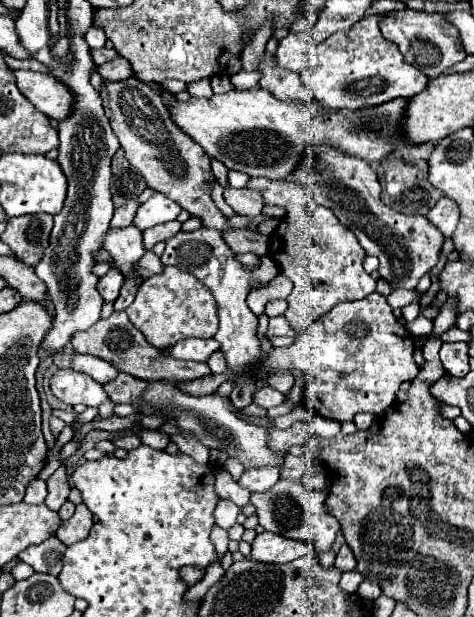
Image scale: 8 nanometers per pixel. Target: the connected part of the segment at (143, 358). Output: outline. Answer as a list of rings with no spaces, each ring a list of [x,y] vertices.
[[[113,311],[111,317],[99,319],[93,327],[89,327],[83,333],[75,333],[73,349],[79,353],[89,353],[95,357],[105,359],[119,371],[125,371],[129,375],[135,375],[139,379],[171,379],[171,381],[193,381],[197,377],[203,377],[209,373],[209,365],[201,361],[177,361],[173,357],[159,357],[157,349],[147,343],[141,331],[137,331],[125,311]]]

